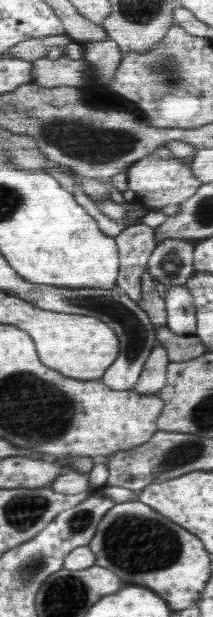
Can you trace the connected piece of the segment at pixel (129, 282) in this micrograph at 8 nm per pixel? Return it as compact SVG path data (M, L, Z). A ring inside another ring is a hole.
M144 224L124 228L115 237L119 253L117 286L136 303L142 298L141 277L155 248L155 229Z

